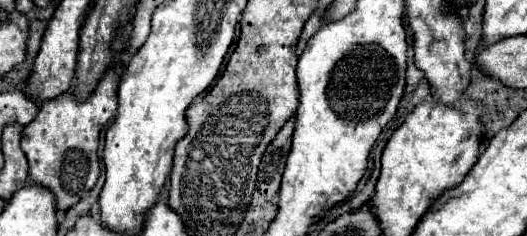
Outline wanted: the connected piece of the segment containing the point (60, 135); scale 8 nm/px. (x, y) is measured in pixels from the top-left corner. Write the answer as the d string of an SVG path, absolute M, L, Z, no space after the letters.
M133 21L119 23L117 35L111 43L115 63L105 71L97 87L91 91L89 99L79 99L73 91L67 91L55 99L43 101L37 117L23 127L21 149L29 159L29 181L51 189L57 199L57 209L61 211L67 211L73 203L81 199L83 191L93 189L93 185L97 183L99 133L101 133L101 127L117 113L117 87L125 69L123 67L125 59L121 57L127 55L131 27L133 27Z

